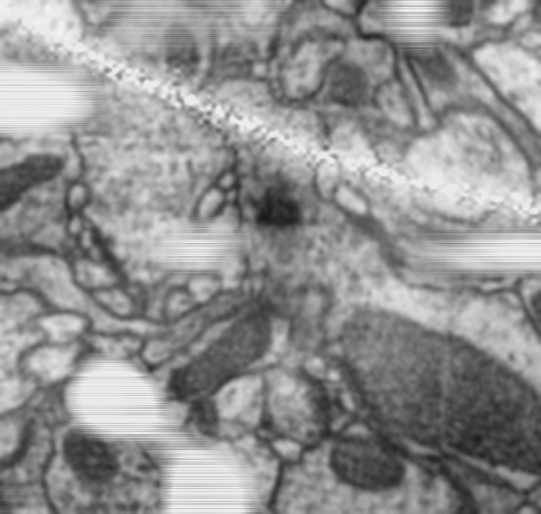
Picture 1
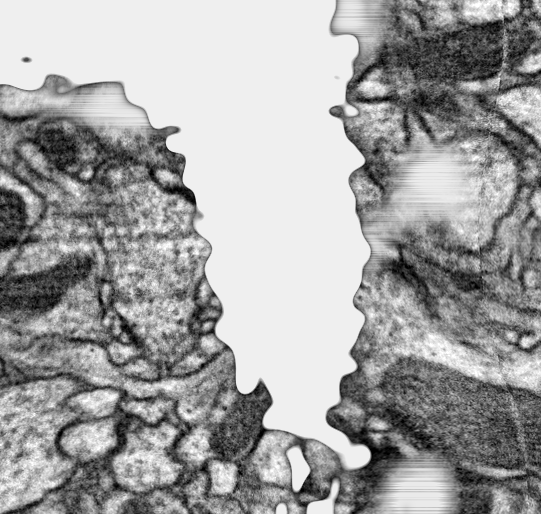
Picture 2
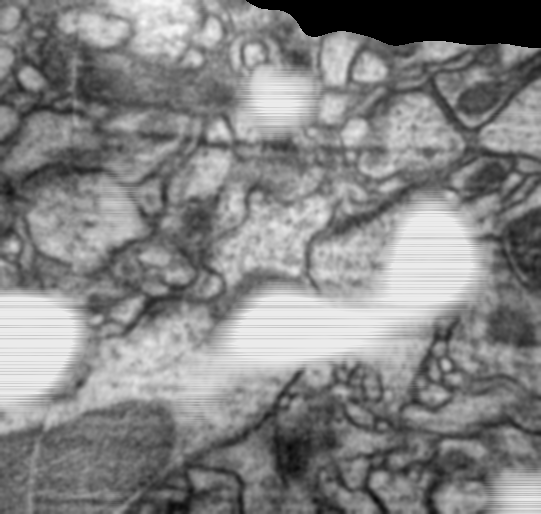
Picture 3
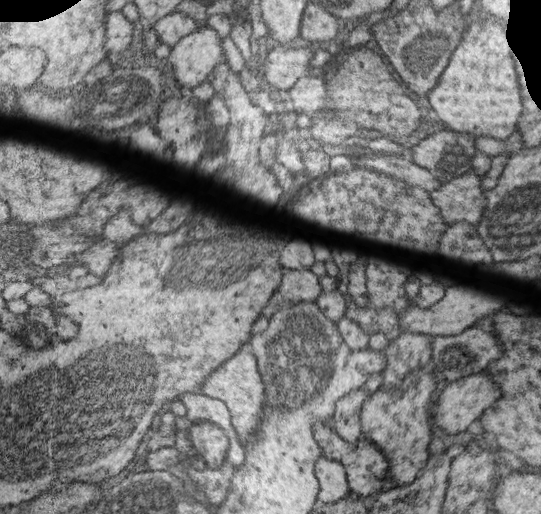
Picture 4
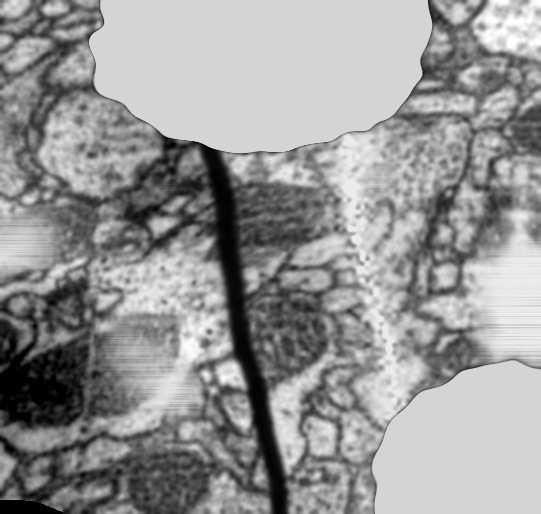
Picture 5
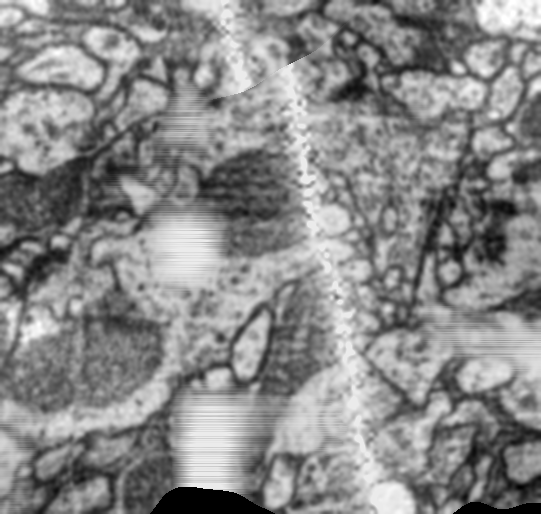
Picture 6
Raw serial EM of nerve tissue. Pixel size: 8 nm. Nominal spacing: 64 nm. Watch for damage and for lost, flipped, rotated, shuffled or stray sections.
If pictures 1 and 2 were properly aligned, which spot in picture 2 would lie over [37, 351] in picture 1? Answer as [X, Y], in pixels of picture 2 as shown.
[77, 426]

